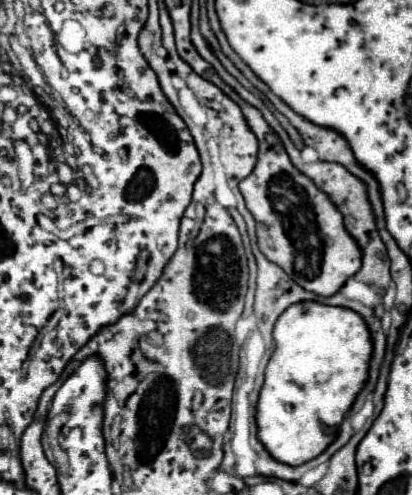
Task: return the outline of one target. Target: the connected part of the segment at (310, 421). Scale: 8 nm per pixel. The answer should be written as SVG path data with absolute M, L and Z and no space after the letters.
M315 301L295 303L279 315L273 327L275 351L265 369L265 383L257 399L257 437L267 445L267 451L275 461L287 461L287 465L303 465L321 455L335 439L339 425L351 409L357 393L363 389L369 373L371 337L363 319L343 307L321 305Z

